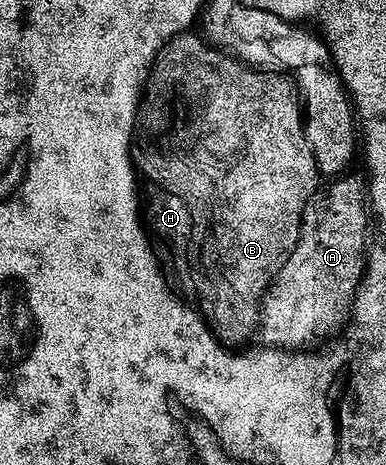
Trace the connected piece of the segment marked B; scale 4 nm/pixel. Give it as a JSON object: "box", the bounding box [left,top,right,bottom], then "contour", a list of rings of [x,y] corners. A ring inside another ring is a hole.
{"box":[132,30,317,350],"contour":[[[187,30],[174,36],[169,43],[162,48],[158,53],[157,59],[154,60],[154,65],[150,69],[150,77],[146,80],[146,86],[142,94],[142,103],[138,105],[138,122],[134,126],[134,142],[132,145],[132,156],[136,161],[136,168],[143,177],[147,175],[154,176],[159,183],[165,184],[166,188],[172,192],[177,192],[182,196],[182,186],[190,186],[186,188],[188,192],[188,204],[193,208],[194,220],[198,220],[197,231],[193,231],[193,235],[189,239],[189,248],[187,250],[188,258],[190,259],[190,278],[194,284],[194,294],[196,297],[196,305],[200,313],[201,319],[205,320],[210,331],[213,332],[215,338],[220,344],[225,344],[227,348],[234,350],[239,346],[246,346],[255,339],[256,333],[259,331],[260,313],[262,312],[262,296],[266,293],[266,289],[270,287],[271,282],[268,280],[271,272],[275,272],[278,263],[281,263],[281,258],[286,253],[286,249],[290,248],[290,243],[294,240],[295,229],[297,223],[298,209],[302,205],[304,194],[310,185],[310,178],[317,172],[317,164],[313,157],[312,149],[302,146],[300,142],[300,134],[298,130],[298,116],[296,116],[296,108],[294,102],[294,92],[291,91],[289,84],[285,80],[274,80],[274,76],[254,76],[254,72],[246,72],[246,68],[238,68],[238,64],[230,63],[230,60],[222,60],[222,56],[218,56],[218,52],[212,51],[209,39],[200,37],[194,33],[194,30]],[[248,136],[252,136],[252,146],[264,146],[266,158],[268,162],[272,162],[272,150],[274,150],[274,158],[282,158],[282,166],[280,172],[282,176],[276,176],[276,168],[274,168],[274,176],[270,176],[268,170],[268,184],[262,192],[262,188],[258,188],[256,194],[256,184],[254,182],[246,182],[246,163],[242,161],[248,150]],[[194,154],[206,154],[204,160],[196,158]],[[276,178],[282,178],[282,184],[276,184]]]}

